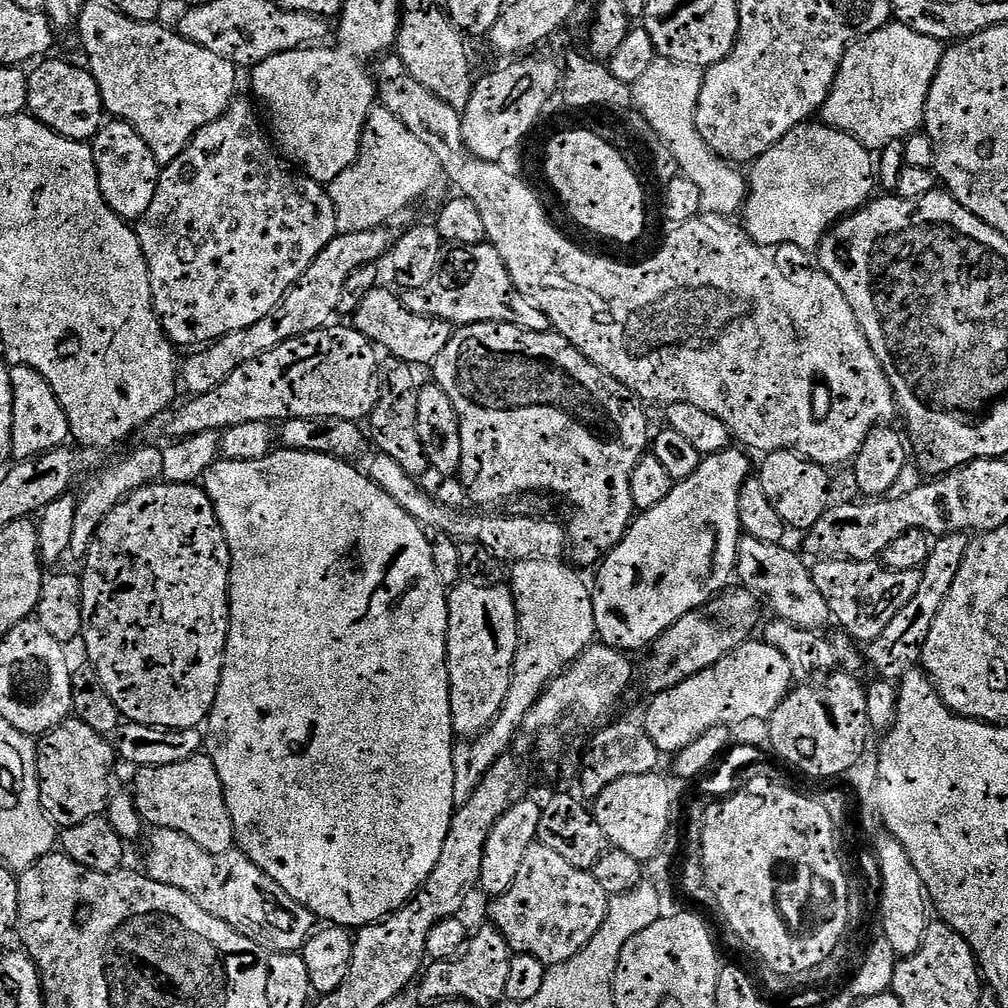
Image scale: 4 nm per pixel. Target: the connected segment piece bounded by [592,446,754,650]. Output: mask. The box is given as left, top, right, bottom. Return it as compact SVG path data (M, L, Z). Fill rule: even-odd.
M733 446L726 449L725 452L716 452L713 456L703 457L698 470L694 470L694 474L690 474L690 478L673 483L670 494L665 500L658 502L658 506L654 506L647 509L643 514L637 515L633 519L632 526L628 529L628 533L624 536L621 544L603 557L602 563L599 565L599 568L601 567L600 573L596 576L596 588L594 584L594 591L592 592L592 605L594 606L594 616L596 618L596 635L603 643L621 650L644 647L644 649L647 649L655 644L657 638L666 629L674 626L674 622L678 622L678 618L705 607L713 597L729 587L730 581L728 579L733 579L736 570L736 559L738 558L742 535L742 529L740 529L740 495L744 492L744 483L747 482L748 475L751 472L753 475L754 472L754 464L752 468L747 455L749 456L747 451Z

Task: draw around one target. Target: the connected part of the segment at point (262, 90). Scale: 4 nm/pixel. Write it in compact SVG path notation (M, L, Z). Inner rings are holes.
M309 46L283 52L266 58L251 69L252 88L257 98L268 104L268 112L272 115L270 132L279 151L289 161L297 160L311 180L325 186L361 159L360 143L365 143L368 116L378 100L378 84L373 73L372 76L368 73L367 66L352 52L328 47Z

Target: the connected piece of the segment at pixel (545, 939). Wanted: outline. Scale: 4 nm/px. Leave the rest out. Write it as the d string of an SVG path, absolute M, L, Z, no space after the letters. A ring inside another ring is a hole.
M537 842L526 854L526 862L518 872L514 886L510 886L510 890L506 890L491 901L490 924L504 936L513 953L537 956L546 965L551 966L577 956L591 942L594 934L598 934L608 914L609 899L608 892L596 881L591 871L570 866L570 862L562 858L562 854L554 854L554 850Z

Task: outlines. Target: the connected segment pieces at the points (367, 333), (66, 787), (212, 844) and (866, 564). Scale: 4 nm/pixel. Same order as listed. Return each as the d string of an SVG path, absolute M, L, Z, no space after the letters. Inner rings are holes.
M376 288L365 294L364 301L356 308L354 327L383 351L385 348L393 352L397 361L413 366L428 364L431 360L439 361L439 356L449 351L454 340L453 325L430 316L414 314L401 297L399 300L388 288Z
M69 718L51 732L45 732L39 737L36 745L36 765L40 775L40 801L52 823L65 829L78 822L103 817L114 795L112 767L115 764L118 764L118 753L113 741L107 735L90 730L90 726L86 726L86 722L81 720Z
M197 754L182 762L157 768L141 767L136 776L134 799L141 821L152 823L153 829L169 828L202 846L210 854L233 851L236 831L226 806L224 787L211 756Z
M820 558L815 565L811 565L810 571L818 590L832 610L835 623L840 623L844 627L843 631L852 638L853 641L873 642L878 639L894 616L898 614L908 603L914 599L920 591L920 584L925 580L925 573L917 569L898 570L890 569L883 563L870 560L849 560L847 558Z

